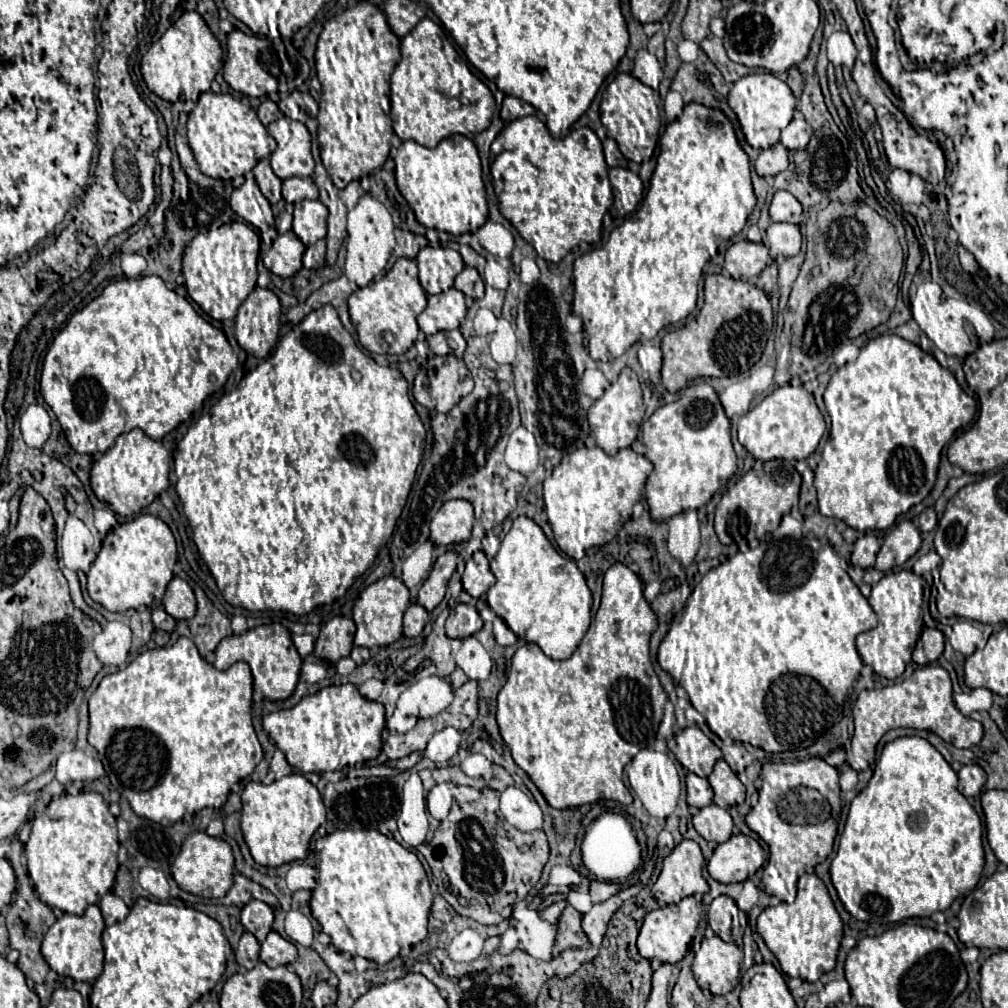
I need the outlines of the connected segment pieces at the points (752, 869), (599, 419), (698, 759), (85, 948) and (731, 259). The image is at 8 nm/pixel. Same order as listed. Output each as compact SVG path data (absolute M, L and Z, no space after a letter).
M732 835L726 843L714 849L708 861L708 873L720 883L742 883L750 879L764 865L764 851L760 843L746 835Z
M622 369L616 383L612 383L604 395L594 401L594 405L588 411L588 423L590 423L590 435L594 437L596 445L604 449L608 455L616 455L620 449L630 447L640 431L640 423L644 419L644 403L642 403L642 389L638 383L638 377L632 369Z
M686 727L678 731L668 741L668 749L682 763L682 767L698 777L708 777L714 763L722 757L722 751L698 727Z
M90 905L84 915L68 915L64 913L44 935L42 955L52 971L64 977L72 977L74 981L94 983L102 973L104 965L104 949L100 943L104 931L104 919L100 915L98 905Z
M738 241L726 251L724 269L742 281L750 281L758 277L768 263L768 249L762 243Z

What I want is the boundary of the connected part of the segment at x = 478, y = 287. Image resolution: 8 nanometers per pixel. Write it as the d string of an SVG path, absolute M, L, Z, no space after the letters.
M464 267L464 271L454 281L454 287L462 291L466 297L472 297L472 299L484 297L484 283L474 267Z

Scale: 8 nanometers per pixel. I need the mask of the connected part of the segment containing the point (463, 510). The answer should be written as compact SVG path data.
M464 499L446 501L430 523L432 545L456 545L470 539L474 525L472 505Z

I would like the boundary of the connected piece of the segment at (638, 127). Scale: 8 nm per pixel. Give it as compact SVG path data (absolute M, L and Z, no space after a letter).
M618 73L602 93L600 101L602 123L608 131L608 137L612 137L618 143L626 159L642 163L653 156L661 127L661 104L659 91L650 89L642 81L636 81L636 77L632 77L630 73Z

